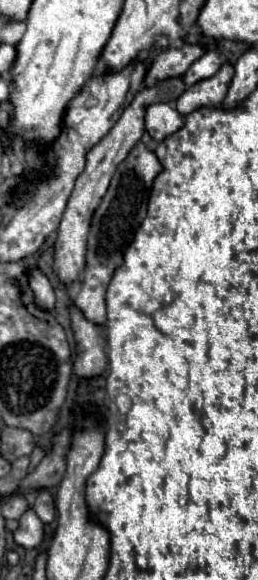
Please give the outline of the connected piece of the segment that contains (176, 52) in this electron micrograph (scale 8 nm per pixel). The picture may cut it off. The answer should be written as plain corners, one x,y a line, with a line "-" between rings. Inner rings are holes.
184,43
182,47
174,47
174,49
166,49
162,51
150,65
148,73
146,73
146,85
154,85
160,79
168,79
168,77
180,77
186,73
186,69
190,67
190,63
194,63
194,59
200,59
204,55
204,45
190,45

